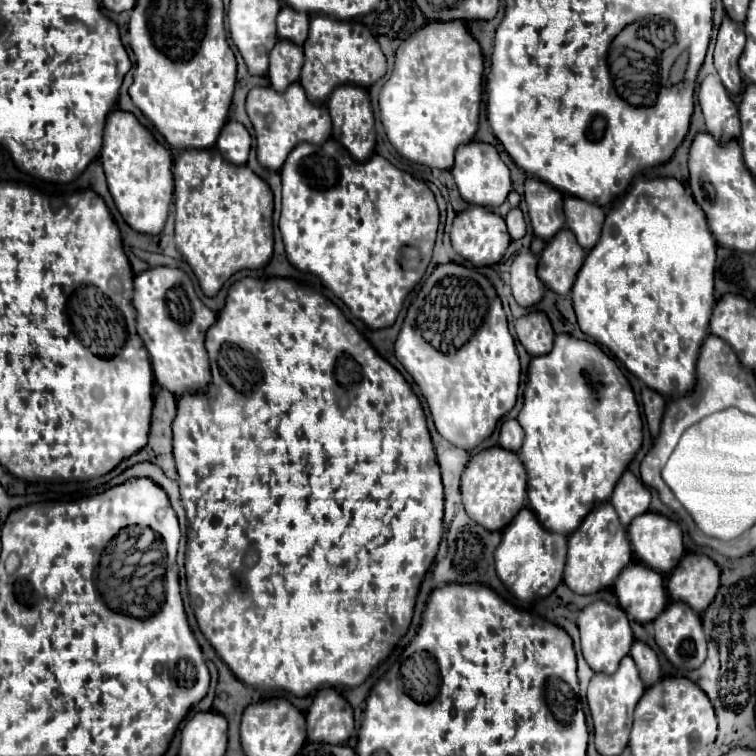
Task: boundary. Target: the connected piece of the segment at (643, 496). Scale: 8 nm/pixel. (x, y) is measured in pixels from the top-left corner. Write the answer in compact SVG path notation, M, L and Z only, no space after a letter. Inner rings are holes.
M629 470L619 478L613 496L611 496L611 504L615 506L621 524L627 528L629 522L639 516L645 514L649 504L651 504L651 492L647 490L647 486L637 480Z

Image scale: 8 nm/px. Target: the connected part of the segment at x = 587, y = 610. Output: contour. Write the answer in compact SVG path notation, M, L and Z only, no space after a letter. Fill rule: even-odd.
M597 600L581 610L577 618L577 626L581 632L581 650L583 650L587 664L595 672L613 674L619 668L621 658L629 654L629 648L633 644L633 632L631 632L627 614L619 606L613 606L605 600Z

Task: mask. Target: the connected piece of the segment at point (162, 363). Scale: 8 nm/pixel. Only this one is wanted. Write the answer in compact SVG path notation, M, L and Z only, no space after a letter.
M157 266L149 268L141 274L135 276L135 296L133 296L133 306L137 310L137 332L145 342L145 348L151 358L155 382L175 396L181 396L183 392L201 392L207 388L211 380L209 372L209 360L207 352L203 346L205 332L207 328L215 322L215 312L211 312L195 294L191 278L181 270L181 268L169 268L169 266Z

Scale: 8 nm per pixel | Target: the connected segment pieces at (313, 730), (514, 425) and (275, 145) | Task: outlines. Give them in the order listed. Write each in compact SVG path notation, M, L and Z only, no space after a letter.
M321 688L307 710L309 742L343 744L355 730L351 704L333 688Z
M505 420L499 432L499 446L511 452L519 452L521 444L523 444L523 428L519 426L517 420Z
M293 82L285 92L277 92L271 86L251 88L247 94L247 114L253 122L257 136L257 160L269 170L279 170L285 156L299 144L323 144L331 138L331 116L325 106L309 102L299 82Z

